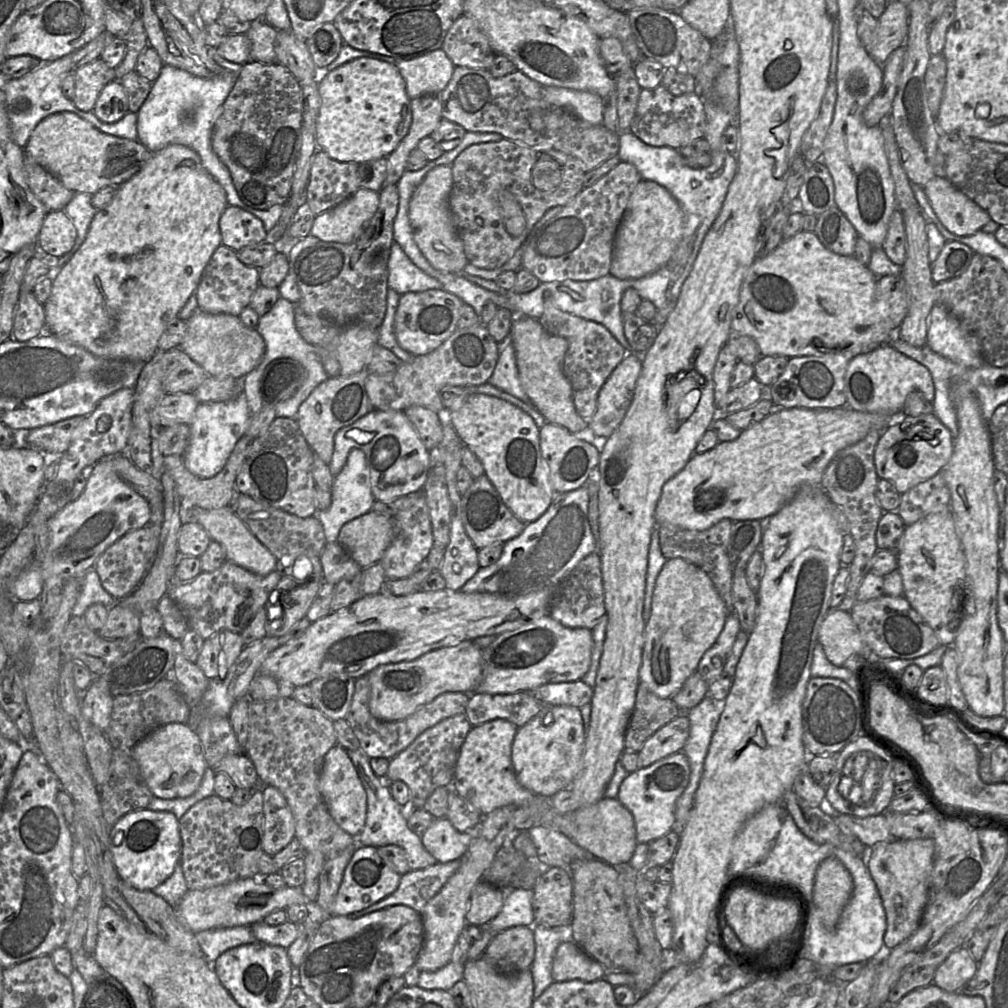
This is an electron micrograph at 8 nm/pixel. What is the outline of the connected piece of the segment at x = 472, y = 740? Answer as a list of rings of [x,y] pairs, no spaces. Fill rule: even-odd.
[[[504,719],[473,726],[465,738],[457,759],[452,789],[483,817],[499,807],[529,804],[547,805],[548,800],[522,787],[512,764],[512,743],[518,727]]]

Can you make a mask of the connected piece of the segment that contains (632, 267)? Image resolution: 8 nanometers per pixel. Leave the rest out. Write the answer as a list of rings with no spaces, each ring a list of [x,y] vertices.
[[[642,179],[632,192],[625,213],[614,237],[609,274],[621,279],[638,279],[662,268],[672,257],[682,239],[685,214],[678,201],[662,185]]]

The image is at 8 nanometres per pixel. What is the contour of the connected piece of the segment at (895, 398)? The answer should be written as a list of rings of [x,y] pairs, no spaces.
[[[882,344],[869,353],[858,355],[848,364],[845,375],[846,405],[857,411],[899,417],[903,414],[907,396],[913,391],[922,392],[933,403],[935,387],[932,375],[926,366],[891,344]]]

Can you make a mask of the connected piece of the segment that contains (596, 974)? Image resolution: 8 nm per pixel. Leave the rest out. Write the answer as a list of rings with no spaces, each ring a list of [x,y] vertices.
[[[573,941],[563,942],[556,949],[552,966],[554,982],[593,982],[605,978],[606,974],[605,967]]]

